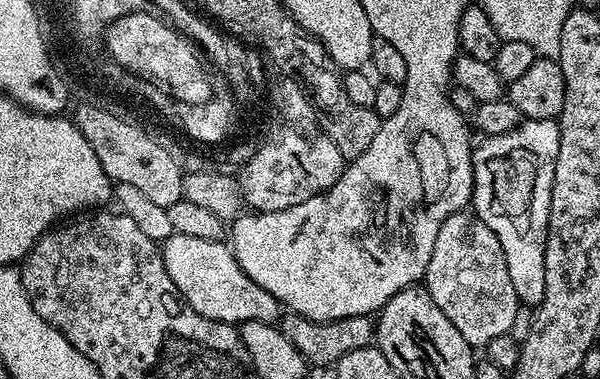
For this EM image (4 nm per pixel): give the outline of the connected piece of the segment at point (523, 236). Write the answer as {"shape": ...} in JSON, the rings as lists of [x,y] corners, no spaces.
{"shape":[[[522,119],[515,130],[482,139],[473,150],[473,199],[472,211],[499,238],[503,246],[503,258],[507,258],[507,270],[511,274],[511,286],[515,286],[518,301],[525,306],[543,302],[545,289],[545,247],[549,229],[551,186],[555,178],[555,158],[559,158],[559,130],[557,120]]]}

